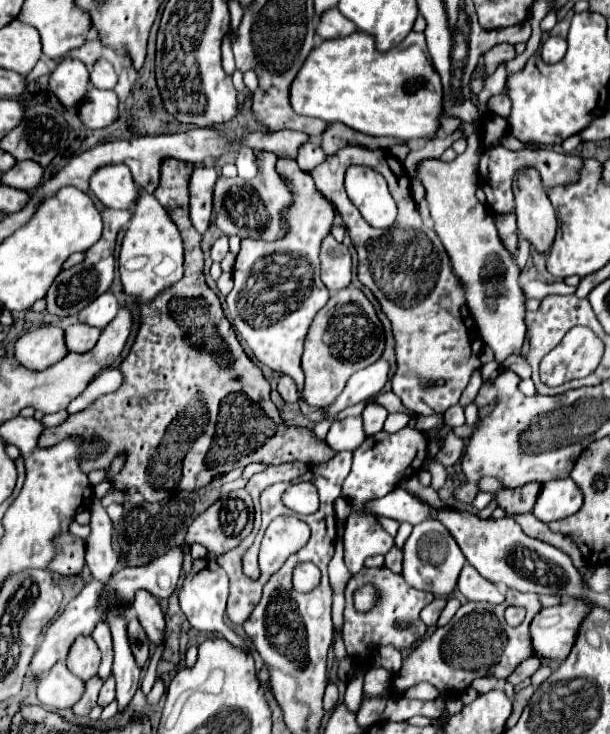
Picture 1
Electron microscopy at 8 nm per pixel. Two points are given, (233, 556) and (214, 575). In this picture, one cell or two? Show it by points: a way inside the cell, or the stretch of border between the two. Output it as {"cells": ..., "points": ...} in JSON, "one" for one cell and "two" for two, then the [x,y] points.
{"cells":"two","points":[[216,558],[229,578],[229,598],[225,611],[226,622],[236,629]]}

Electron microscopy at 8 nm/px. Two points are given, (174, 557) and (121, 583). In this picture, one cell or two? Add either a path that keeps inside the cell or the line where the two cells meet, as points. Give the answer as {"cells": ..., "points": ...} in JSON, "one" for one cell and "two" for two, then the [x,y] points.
{"cells":"one","points":[[130,584]]}

